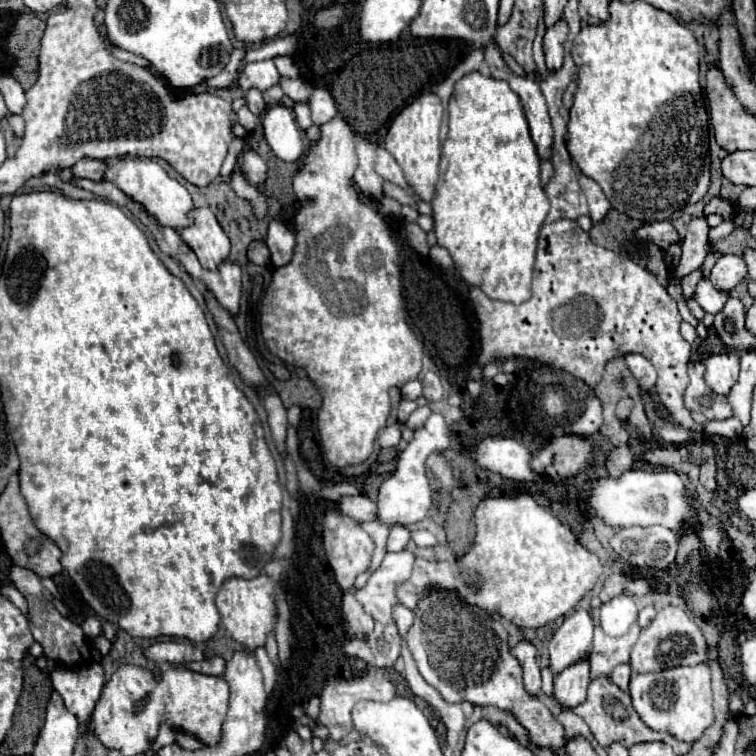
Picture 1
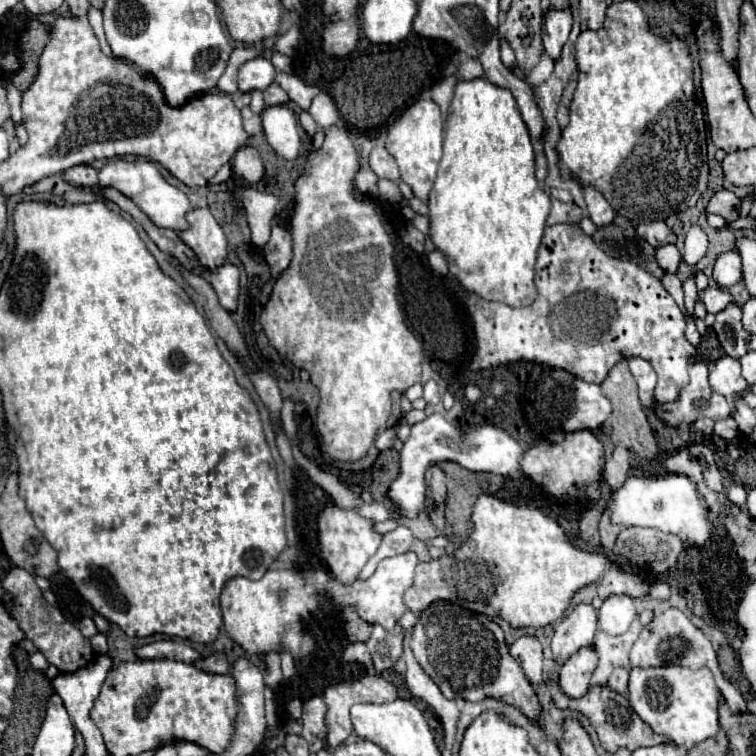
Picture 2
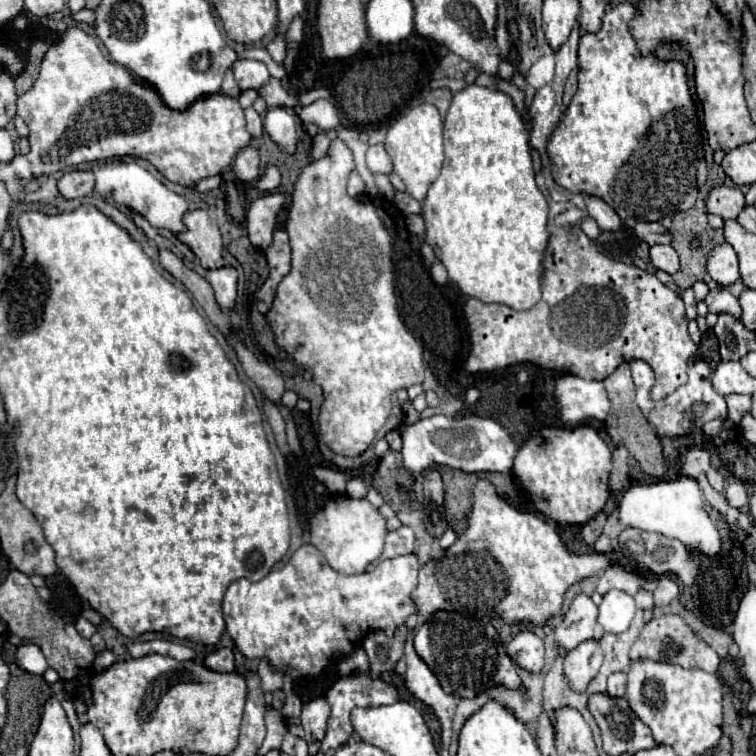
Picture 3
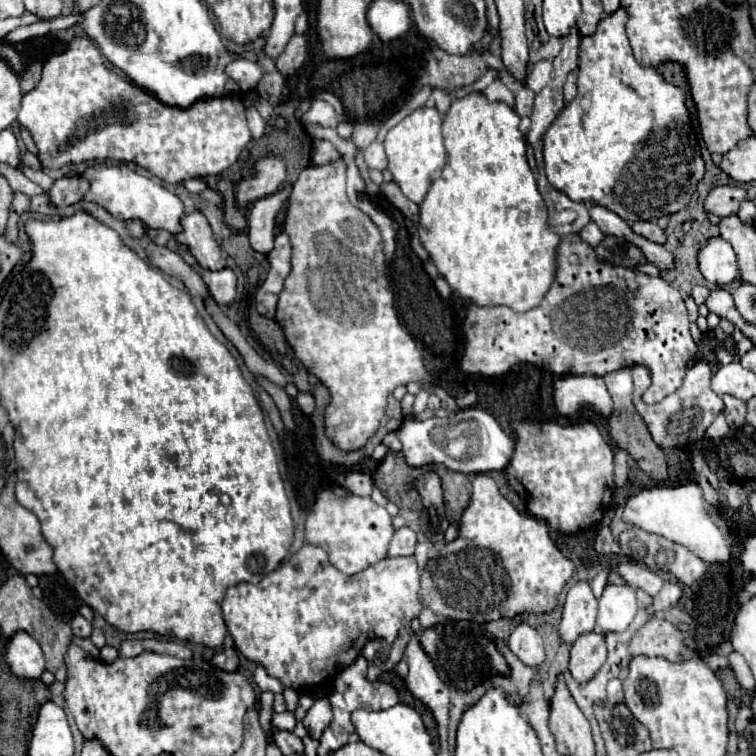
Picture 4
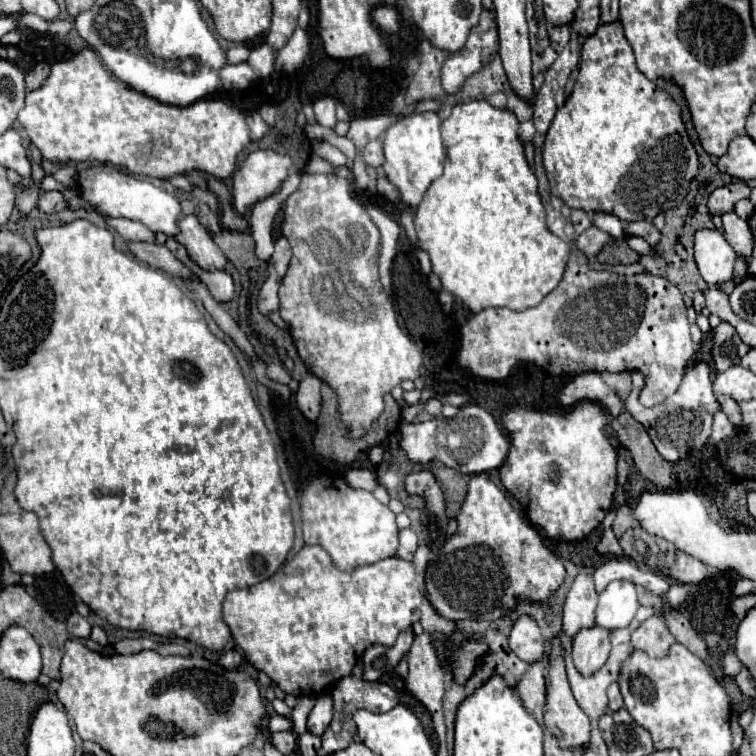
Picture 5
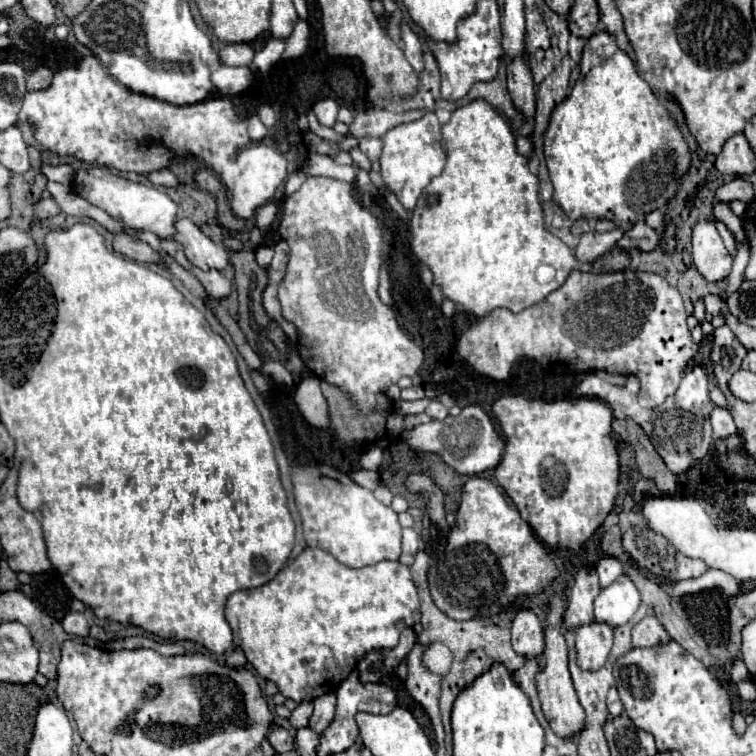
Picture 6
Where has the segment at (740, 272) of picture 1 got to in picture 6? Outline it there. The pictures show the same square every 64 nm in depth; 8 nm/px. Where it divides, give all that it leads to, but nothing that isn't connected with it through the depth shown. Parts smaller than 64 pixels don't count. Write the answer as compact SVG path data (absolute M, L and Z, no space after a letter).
M698 222L692 232L692 258L698 272L708 282L726 280L732 268L732 256L726 250L714 222Z

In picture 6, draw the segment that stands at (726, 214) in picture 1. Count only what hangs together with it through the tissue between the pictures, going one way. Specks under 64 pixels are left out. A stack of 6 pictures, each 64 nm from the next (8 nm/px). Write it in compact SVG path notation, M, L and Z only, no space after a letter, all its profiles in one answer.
M734 178L726 184L722 184L714 194L714 204L718 202L732 202L732 200L744 200L750 202L754 198L754 188L748 178Z

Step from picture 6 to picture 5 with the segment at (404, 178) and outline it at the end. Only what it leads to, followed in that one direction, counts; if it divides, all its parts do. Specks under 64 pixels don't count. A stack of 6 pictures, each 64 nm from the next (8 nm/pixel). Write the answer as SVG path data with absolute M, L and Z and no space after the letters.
M418 112L392 124L384 136L384 170L388 180L400 190L406 204L418 206L428 186L442 174L446 148L442 140L442 122L436 112Z

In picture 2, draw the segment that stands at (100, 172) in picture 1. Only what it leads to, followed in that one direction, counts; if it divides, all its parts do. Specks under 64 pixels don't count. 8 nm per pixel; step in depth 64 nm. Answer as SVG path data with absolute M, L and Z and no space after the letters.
M78 164L78 166L72 166L64 172L64 180L74 184L74 186L80 186L80 188L94 188L98 184L98 168L94 166L86 166L86 164Z

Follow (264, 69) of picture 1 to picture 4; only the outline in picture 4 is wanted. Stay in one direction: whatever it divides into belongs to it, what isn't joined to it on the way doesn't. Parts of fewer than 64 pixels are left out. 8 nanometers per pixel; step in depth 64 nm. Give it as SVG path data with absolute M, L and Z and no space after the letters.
M234 60L232 64L228 64L226 68L226 74L238 82L238 86L246 92L246 90L252 90L256 88L256 84L262 80L262 76L266 74L266 70L258 64L258 62L252 62L252 60Z

